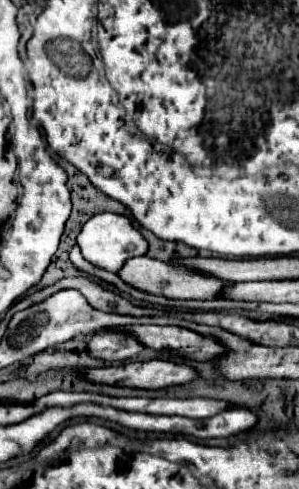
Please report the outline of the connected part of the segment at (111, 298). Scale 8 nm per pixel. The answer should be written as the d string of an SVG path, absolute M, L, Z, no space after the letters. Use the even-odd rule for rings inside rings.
M69 277L69 279L61 279L59 283L55 283L53 287L47 287L47 297L53 295L57 289L65 289L65 287L71 287L71 289L79 289L85 299L101 309L101 311L115 311L115 313L127 313L127 315L151 315L151 309L149 307L139 307L139 305L133 305L131 301L119 297L117 293L105 289L103 285L95 283L93 279L89 277Z

